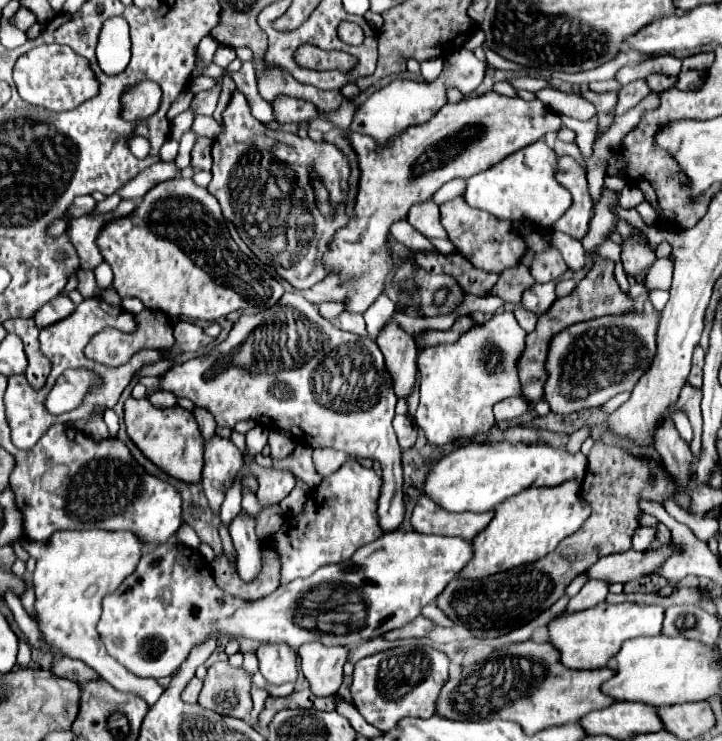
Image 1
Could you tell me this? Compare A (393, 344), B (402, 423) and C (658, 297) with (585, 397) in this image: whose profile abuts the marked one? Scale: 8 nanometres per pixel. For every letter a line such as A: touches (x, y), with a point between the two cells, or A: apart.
A: apart
B: apart
C: touches (651, 304)

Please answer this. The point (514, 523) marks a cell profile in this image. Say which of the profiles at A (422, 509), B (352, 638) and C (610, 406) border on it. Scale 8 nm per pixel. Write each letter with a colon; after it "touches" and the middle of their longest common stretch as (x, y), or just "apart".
A: touches (486, 526)
B: touches (471, 558)
C: apart

